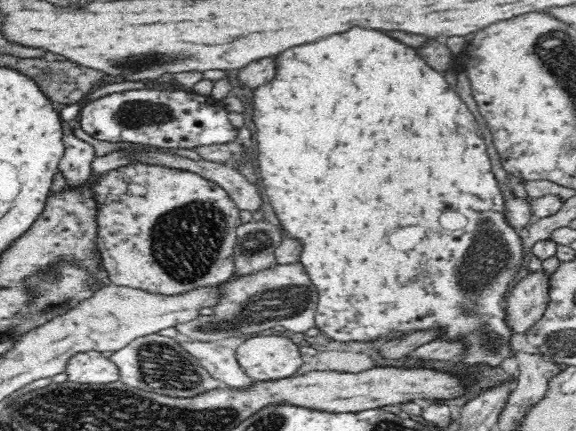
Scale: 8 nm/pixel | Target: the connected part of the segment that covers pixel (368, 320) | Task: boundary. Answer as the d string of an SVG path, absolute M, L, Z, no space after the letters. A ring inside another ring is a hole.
M361 27L281 53L277 59L276 73L267 84L253 90L253 123L257 129L259 171L265 195L279 220L279 227L284 235L303 243L299 262L307 271L313 287L317 287L318 305L314 321L321 335L339 343L372 343L376 340L393 341L395 337L403 339L403 335L409 337L413 331L419 333L427 329L441 329L439 337L445 341L463 339L465 345L461 345L463 351L459 353L463 366L499 368L514 351L511 339L515 332L507 325L505 295L509 293L507 289L525 260L524 245L520 232L508 223L502 185L491 172L479 123L463 99L443 78L442 72L427 65L415 49L391 39L381 30ZM443 213L461 213L469 219L439 219Z

